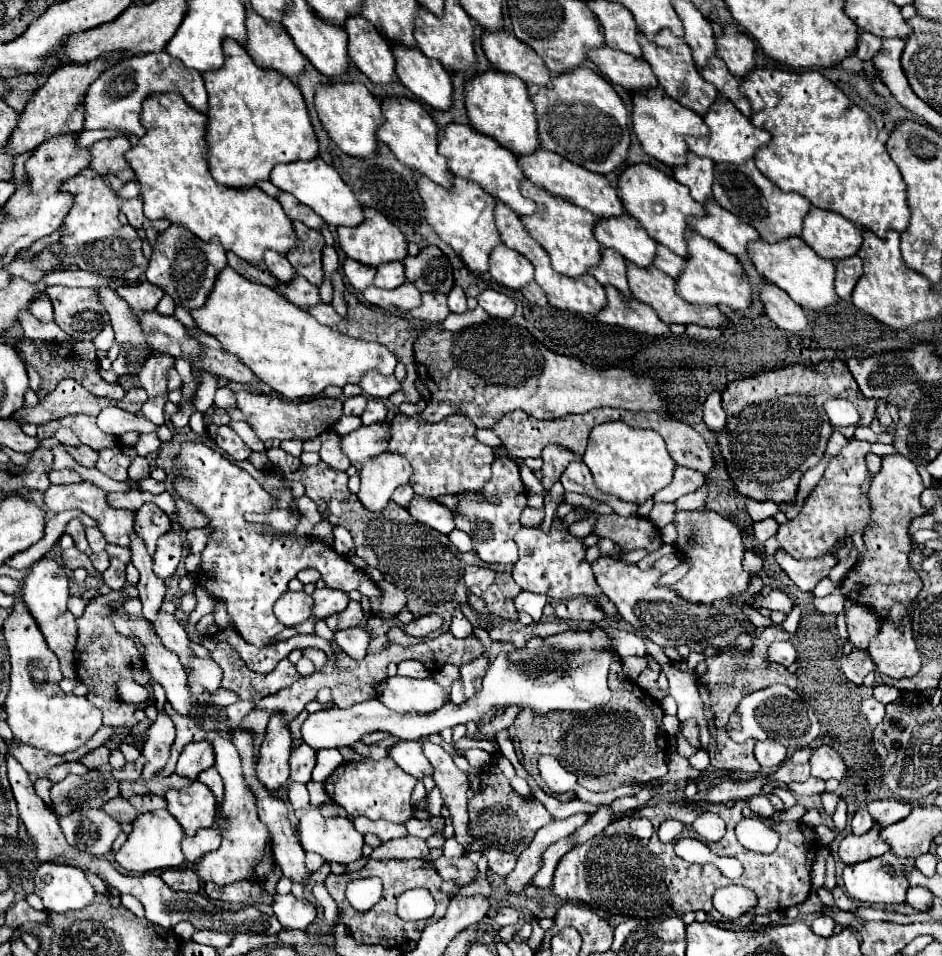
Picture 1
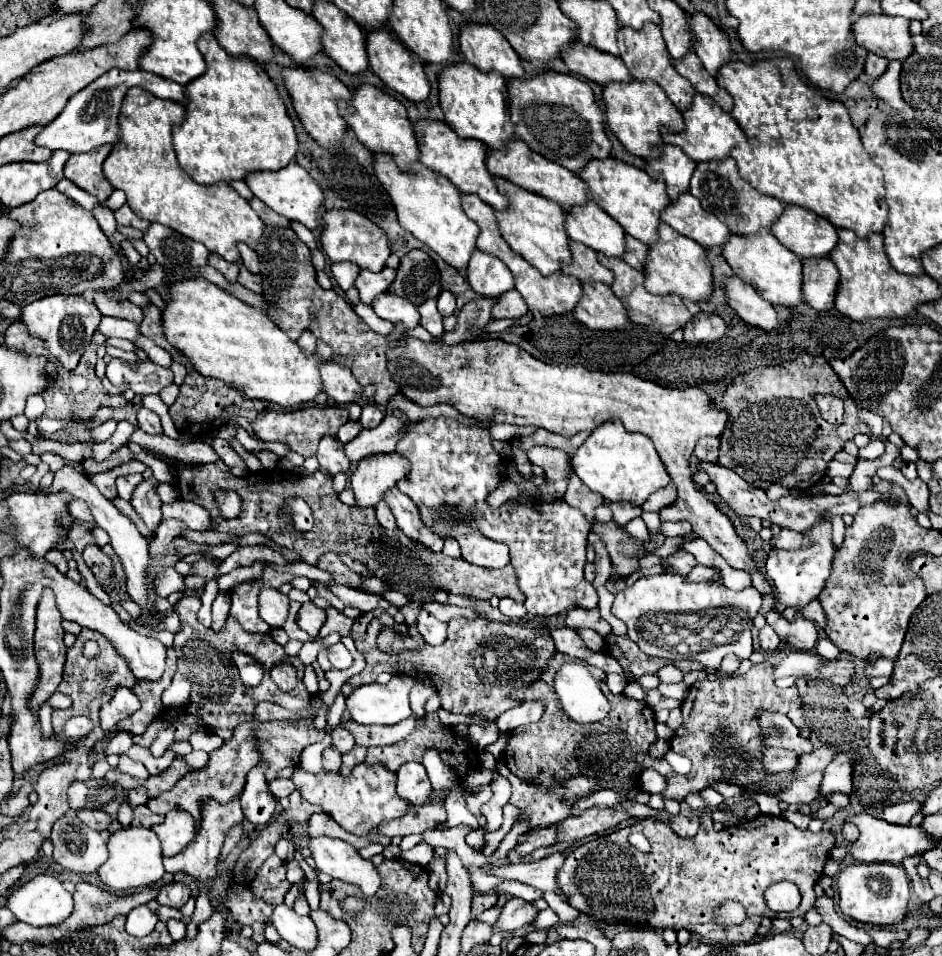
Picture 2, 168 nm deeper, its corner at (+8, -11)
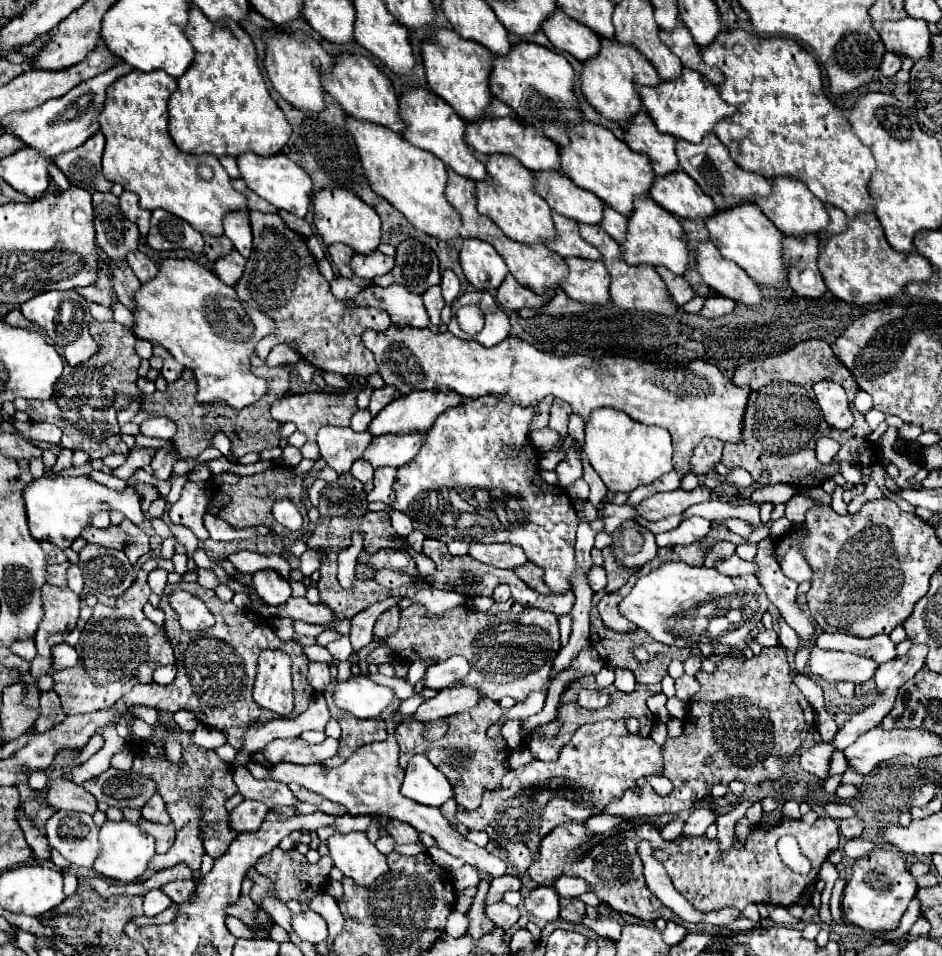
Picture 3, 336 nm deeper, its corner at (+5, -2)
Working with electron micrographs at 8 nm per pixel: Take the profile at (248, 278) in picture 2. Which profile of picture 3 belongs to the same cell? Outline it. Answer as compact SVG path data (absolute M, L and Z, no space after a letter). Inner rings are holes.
M235 249L213 263L215 275L227 285L235 285L239 281L239 277L243 275L243 267L245 267L245 257L241 257Z

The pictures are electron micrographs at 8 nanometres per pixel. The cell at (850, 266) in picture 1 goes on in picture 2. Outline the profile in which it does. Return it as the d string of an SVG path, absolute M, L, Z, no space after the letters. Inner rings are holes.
M804 258L804 298L814 310L832 310L840 272L830 258Z

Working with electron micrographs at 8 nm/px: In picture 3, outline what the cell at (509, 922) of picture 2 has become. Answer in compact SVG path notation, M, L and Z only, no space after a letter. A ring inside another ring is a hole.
M537 887L525 897L523 907L537 921L555 921L559 919L559 893L553 887Z

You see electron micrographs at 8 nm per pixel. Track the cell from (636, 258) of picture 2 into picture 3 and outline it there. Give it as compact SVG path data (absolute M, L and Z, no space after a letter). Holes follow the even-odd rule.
M603 203L603 219L599 223L615 241L623 241L625 239L625 217L621 213L617 213L615 209L611 209L607 203Z

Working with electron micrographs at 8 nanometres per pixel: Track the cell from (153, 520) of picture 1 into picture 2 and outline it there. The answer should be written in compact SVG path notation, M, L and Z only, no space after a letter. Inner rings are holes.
M146 478L136 490L134 496L130 500L132 508L136 510L136 514L144 520L148 532L154 532L158 528L158 524L162 522L162 512L160 512L160 498L154 490L156 480L154 478Z

